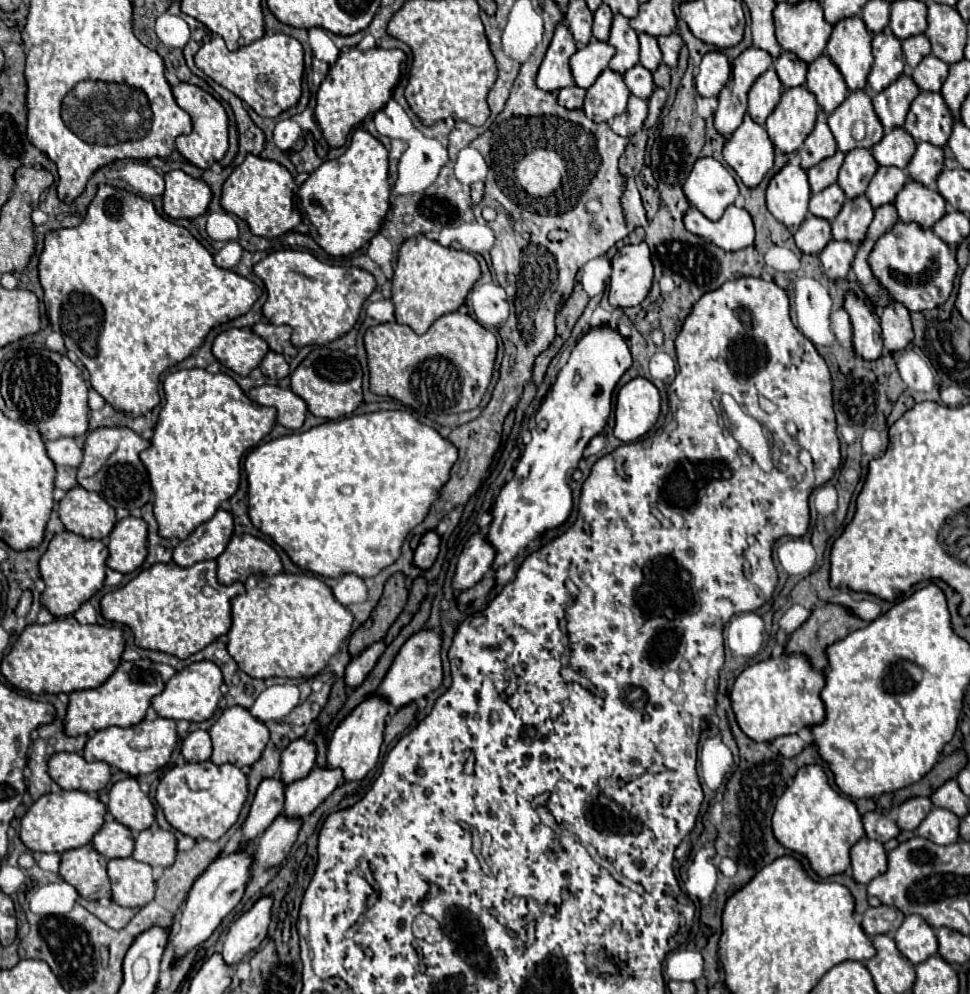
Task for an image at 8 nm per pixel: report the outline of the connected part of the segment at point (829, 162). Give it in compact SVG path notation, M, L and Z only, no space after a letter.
M837 151L831 159L825 159L823 163L819 163L819 165L815 165L815 167L811 167L807 171L809 187L811 187L813 195L823 191L825 187L829 187L829 185L833 185L837 181L837 173L839 173L839 167L843 163L843 157L845 155L841 151Z

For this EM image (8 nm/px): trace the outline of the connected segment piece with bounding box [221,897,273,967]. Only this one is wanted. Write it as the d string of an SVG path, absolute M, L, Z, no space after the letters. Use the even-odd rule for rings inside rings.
M261 897L247 913L243 913L229 929L221 957L227 967L237 965L249 951L257 949L267 937L271 921L271 897Z

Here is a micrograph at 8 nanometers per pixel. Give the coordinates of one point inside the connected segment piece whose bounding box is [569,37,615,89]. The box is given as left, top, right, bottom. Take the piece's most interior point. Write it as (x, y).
(589, 62)

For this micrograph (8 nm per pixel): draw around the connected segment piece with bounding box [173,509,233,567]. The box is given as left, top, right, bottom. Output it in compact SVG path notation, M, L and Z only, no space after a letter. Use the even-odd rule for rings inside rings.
M219 509L215 517L199 525L185 541L173 551L173 561L181 567L195 565L199 561L217 559L233 535L233 517L229 511Z

